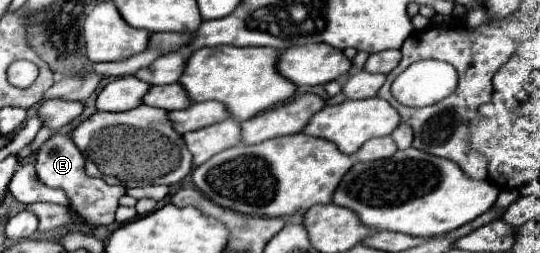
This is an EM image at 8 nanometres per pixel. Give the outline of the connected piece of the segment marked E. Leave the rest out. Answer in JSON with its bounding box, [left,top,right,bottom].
[36,133,126,227]

